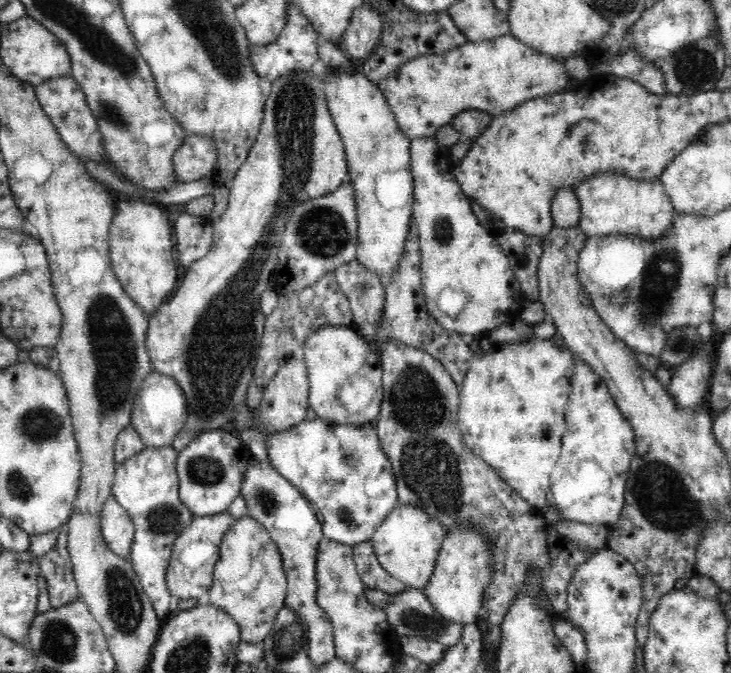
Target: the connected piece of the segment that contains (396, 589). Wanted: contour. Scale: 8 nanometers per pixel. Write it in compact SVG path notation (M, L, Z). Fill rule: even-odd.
M371 540L357 544L353 547L353 557L357 566L357 573L364 582L365 588L370 590L382 590L389 595L396 595L406 586L397 578L394 578L384 570L380 564Z

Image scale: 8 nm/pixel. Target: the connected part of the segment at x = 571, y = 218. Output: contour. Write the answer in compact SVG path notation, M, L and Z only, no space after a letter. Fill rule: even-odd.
M560 188L552 202L550 208L553 218L553 226L558 228L572 228L579 224L581 216L581 206L573 189Z

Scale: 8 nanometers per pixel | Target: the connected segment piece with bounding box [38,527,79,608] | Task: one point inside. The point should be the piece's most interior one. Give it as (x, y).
(55, 565)

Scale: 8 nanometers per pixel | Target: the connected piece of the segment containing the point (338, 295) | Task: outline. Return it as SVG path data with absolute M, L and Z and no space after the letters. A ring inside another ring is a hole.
M335 271L326 273L316 284L299 291L291 296L286 295L277 302L277 307L265 317L263 339L254 367L254 382L266 390L270 380L276 376L280 365L290 357L302 356L302 348L306 338L326 325L338 327L353 326L353 312L343 290L336 280Z

